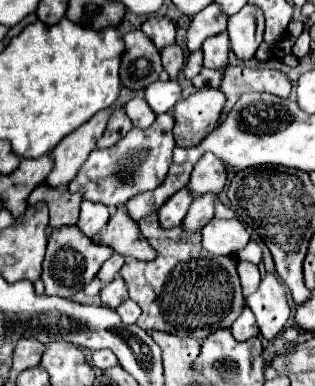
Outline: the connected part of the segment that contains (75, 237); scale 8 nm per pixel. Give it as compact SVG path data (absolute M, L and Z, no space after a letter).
M65 226L65 228L53 230L49 234L49 240L47 240L47 254L43 260L43 274L41 274L41 280L45 284L45 294L71 298L75 292L83 290L83 286L89 284L97 276L101 264L111 254L113 254L111 248L105 248L101 244L93 244L75 226Z

